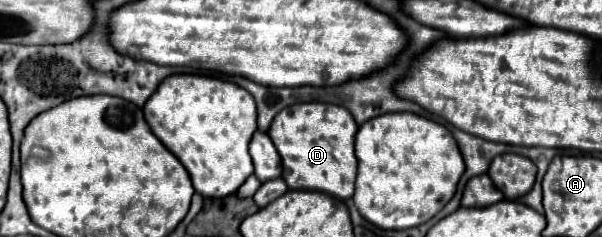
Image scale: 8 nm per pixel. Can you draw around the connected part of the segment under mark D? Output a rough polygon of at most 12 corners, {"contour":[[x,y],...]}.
{"contour":[[332,103],[280,111],[290,189],[354,193],[358,125]]}

